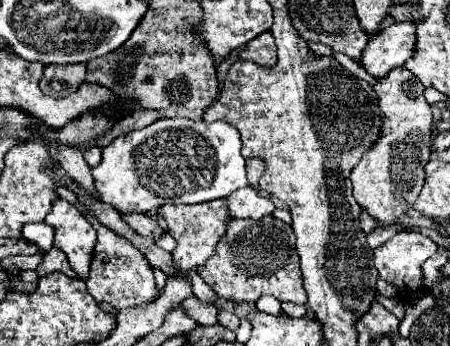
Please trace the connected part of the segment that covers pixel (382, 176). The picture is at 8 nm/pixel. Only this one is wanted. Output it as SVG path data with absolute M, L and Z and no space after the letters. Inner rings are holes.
M398 66L388 76L378 78L374 86L380 98L384 128L378 142L364 154L350 174L354 198L364 212L368 212L382 226L392 226L394 218L408 214L424 186L424 164L430 158L432 140L432 112L424 98L422 82L406 68ZM394 170L394 182L392 182Z

